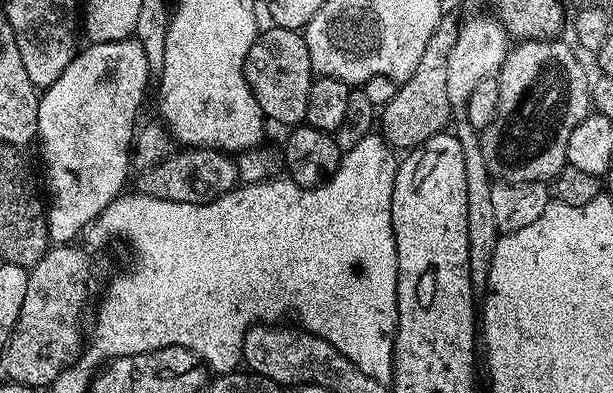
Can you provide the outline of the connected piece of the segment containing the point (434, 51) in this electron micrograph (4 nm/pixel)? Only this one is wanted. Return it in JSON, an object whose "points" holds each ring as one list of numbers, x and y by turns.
{"points":[[444,19,438,24,432,39,428,39,428,47,424,47,424,55,420,55,420,63,416,63,416,71,412,71,410,78,398,85,396,95,392,95,389,103,381,106,380,133,385,137,387,145,391,149,395,151,412,150,416,146,422,145,428,138,443,132,451,124,452,110,448,99,446,64,448,54,452,51,454,40,457,37,458,25,455,22]]}

